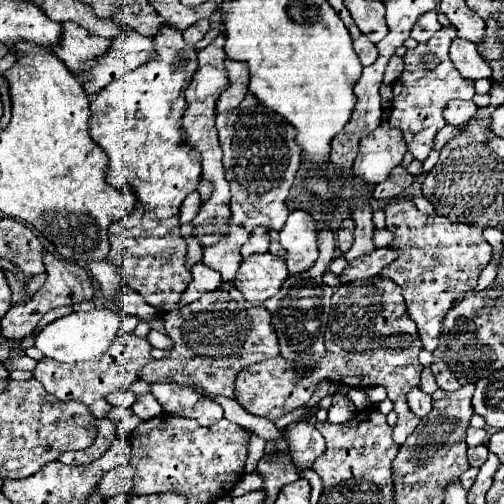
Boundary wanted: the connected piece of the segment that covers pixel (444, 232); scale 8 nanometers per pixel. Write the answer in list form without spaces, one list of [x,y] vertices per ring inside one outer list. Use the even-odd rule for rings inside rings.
[[[404,196],[392,200],[384,208],[384,214],[386,228],[394,232],[394,240],[388,246],[400,250],[400,258],[384,266],[378,276],[396,282],[402,288],[406,310],[416,322],[420,340],[424,344],[422,348],[434,352],[442,334],[442,320],[446,312],[466,292],[474,290],[480,272],[492,258],[492,246],[484,240],[480,226],[458,224],[444,216],[428,216]]]

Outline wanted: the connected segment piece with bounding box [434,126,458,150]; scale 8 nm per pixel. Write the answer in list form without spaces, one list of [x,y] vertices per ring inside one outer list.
[[[444,126],[438,134],[436,134],[436,142],[434,142],[434,150],[440,150],[452,136],[458,134],[458,126]]]

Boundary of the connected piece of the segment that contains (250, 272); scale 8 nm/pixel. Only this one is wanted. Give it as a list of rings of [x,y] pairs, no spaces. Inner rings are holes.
[[[264,252],[248,256],[240,262],[234,286],[244,294],[248,302],[260,304],[278,292],[286,276],[288,268],[284,258]]]

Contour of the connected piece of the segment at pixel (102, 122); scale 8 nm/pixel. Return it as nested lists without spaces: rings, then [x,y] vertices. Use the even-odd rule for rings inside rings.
[[[162,24],[162,28],[152,36],[156,42],[156,58],[144,66],[124,74],[120,80],[108,84],[96,94],[90,104],[90,136],[100,144],[100,148],[110,158],[108,182],[122,190],[132,190],[136,194],[136,208],[132,214],[124,216],[120,222],[108,228],[110,254],[108,260],[124,270],[124,284],[144,296],[146,304],[158,308],[160,312],[176,310],[180,304],[180,294],[192,282],[192,274],[184,264],[186,244],[180,236],[180,206],[184,198],[198,188],[202,176],[202,162],[198,150],[194,150],[184,134],[182,116],[186,112],[184,90],[198,68],[194,44],[184,42],[182,32],[172,24]]]

